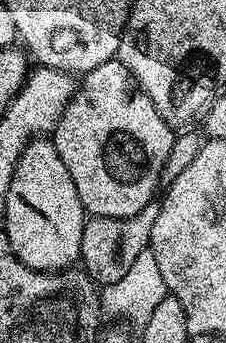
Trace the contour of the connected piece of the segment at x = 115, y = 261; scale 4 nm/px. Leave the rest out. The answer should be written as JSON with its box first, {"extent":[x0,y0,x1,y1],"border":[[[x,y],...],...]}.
{"extent":[79,201,159,288],"border":[[[153,201],[147,203],[134,217],[93,215],[85,218],[79,262],[97,285],[105,288],[118,281],[130,270],[130,265],[138,258],[138,253],[149,250],[150,229],[154,229],[159,208],[159,202]]]}

